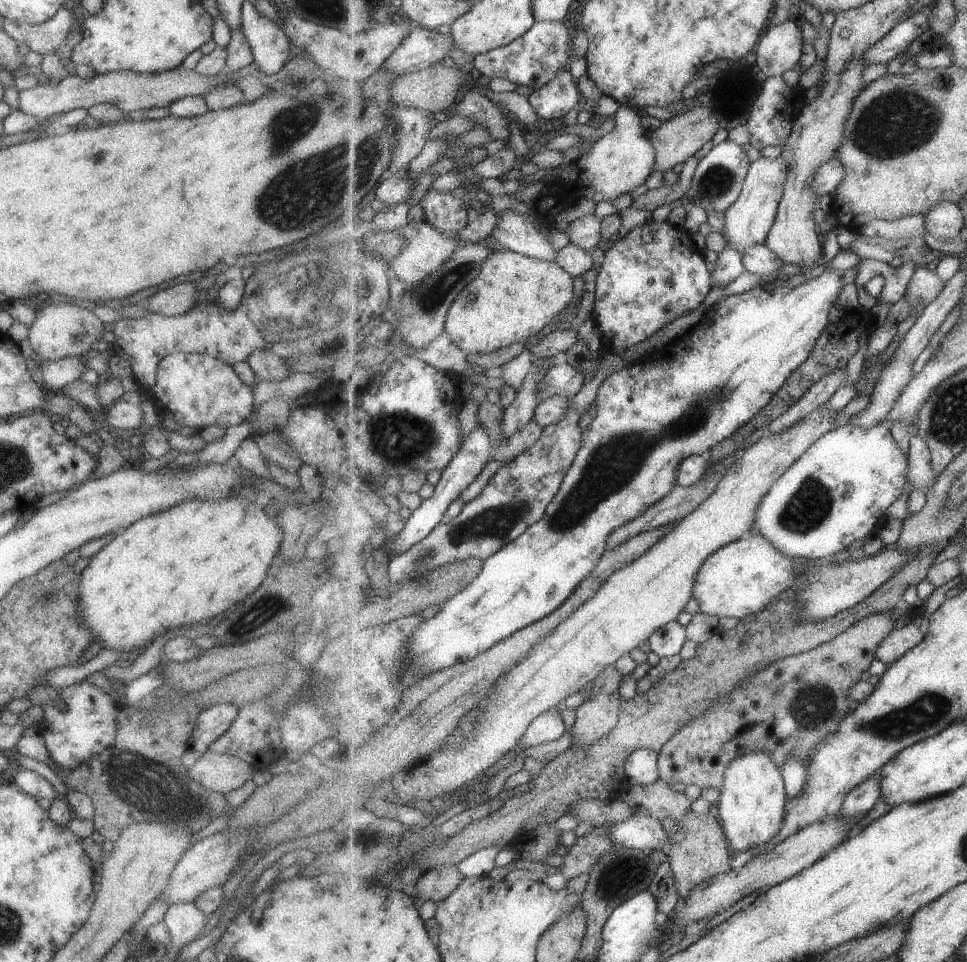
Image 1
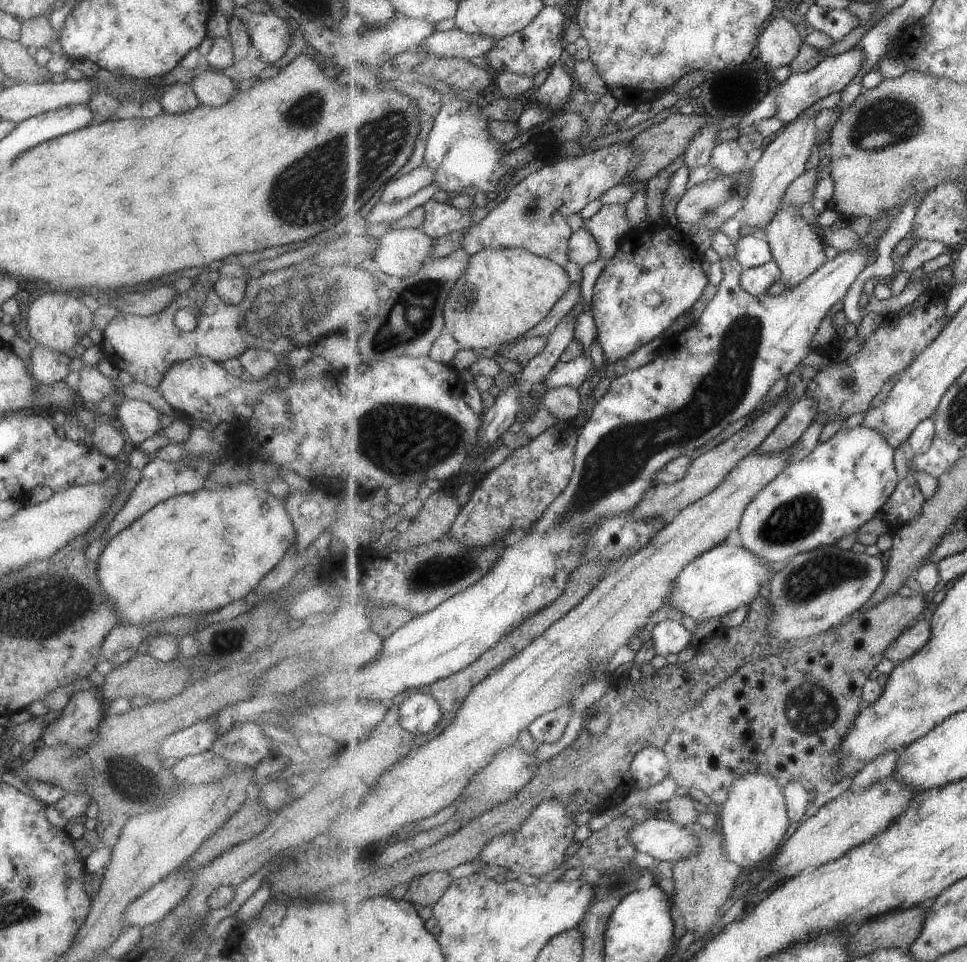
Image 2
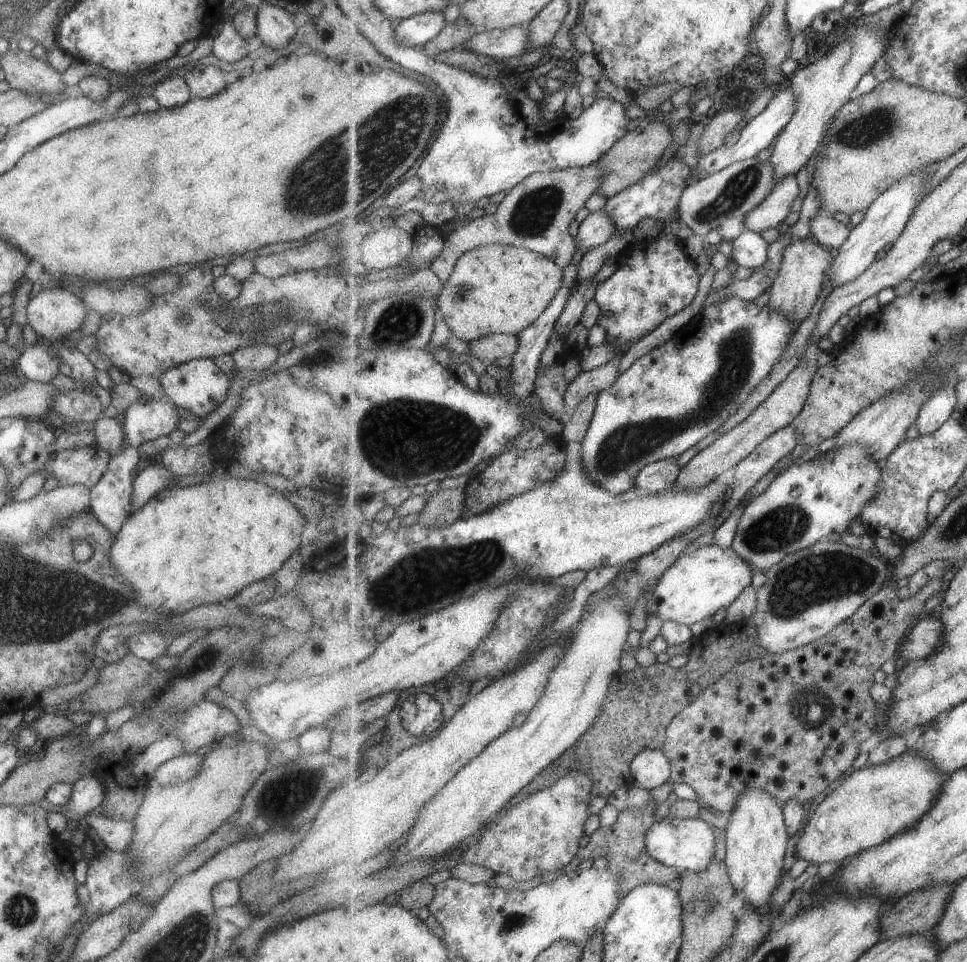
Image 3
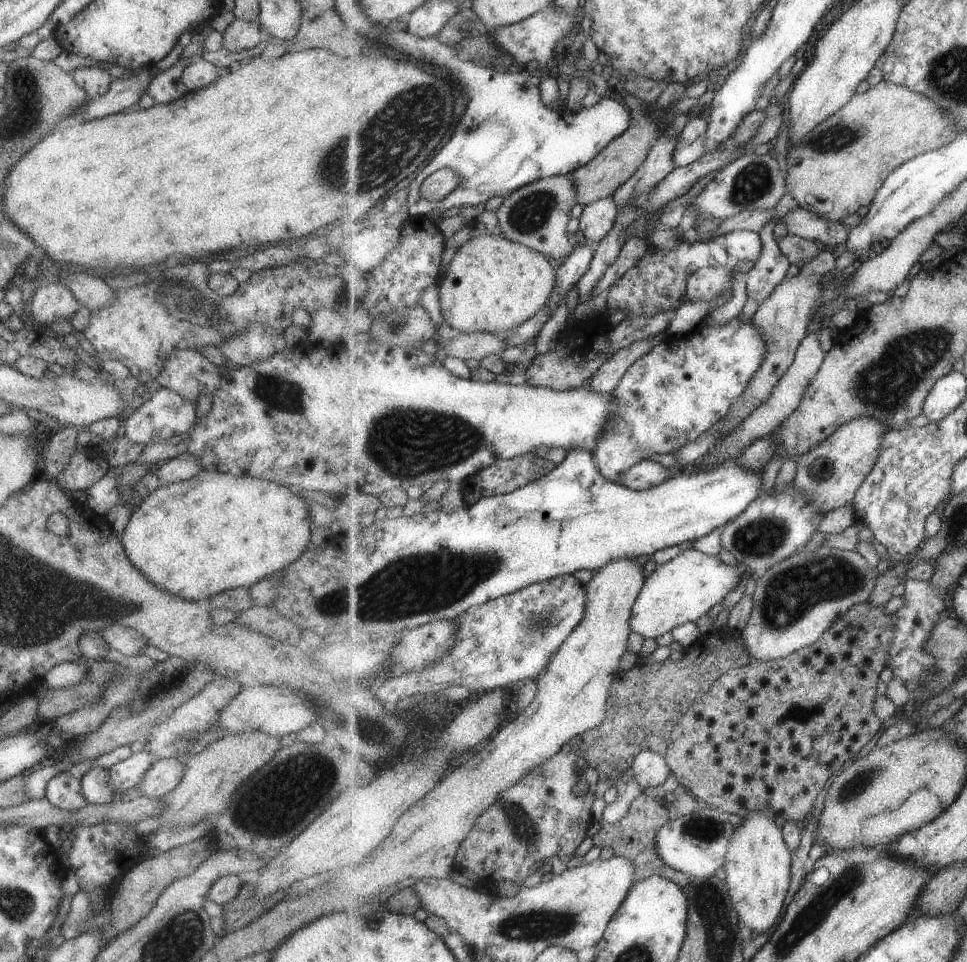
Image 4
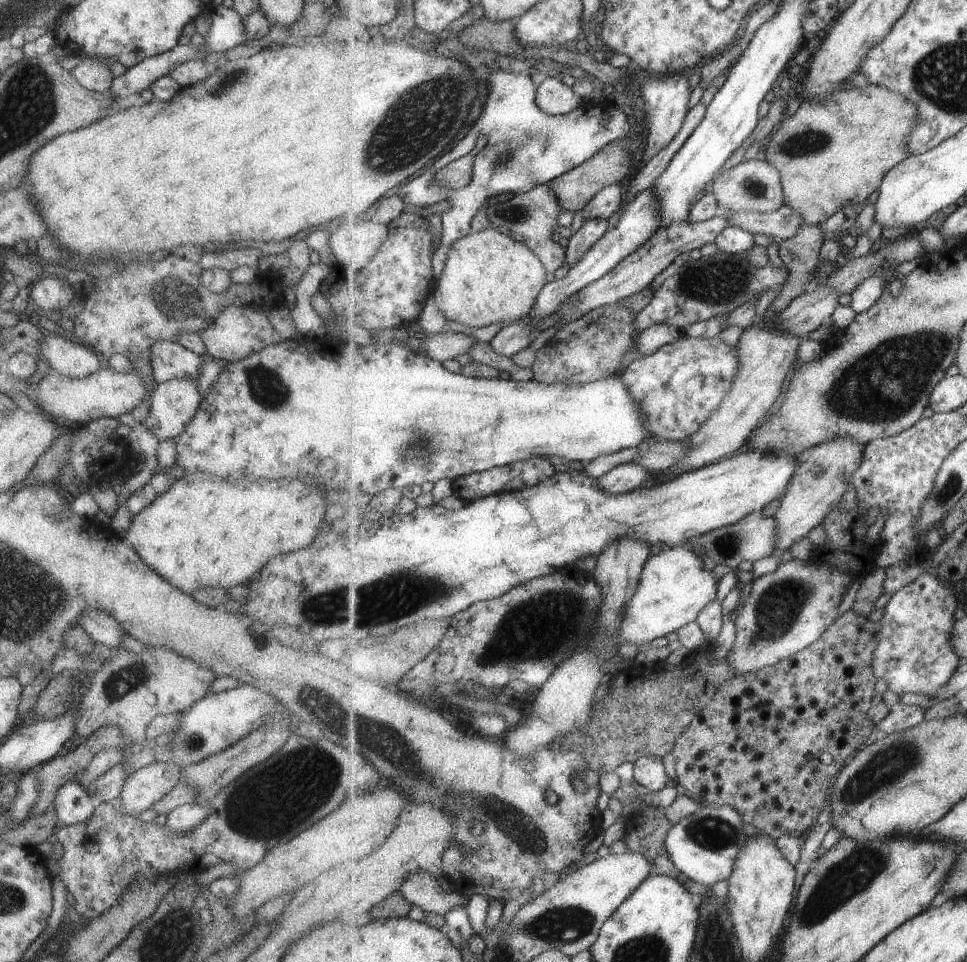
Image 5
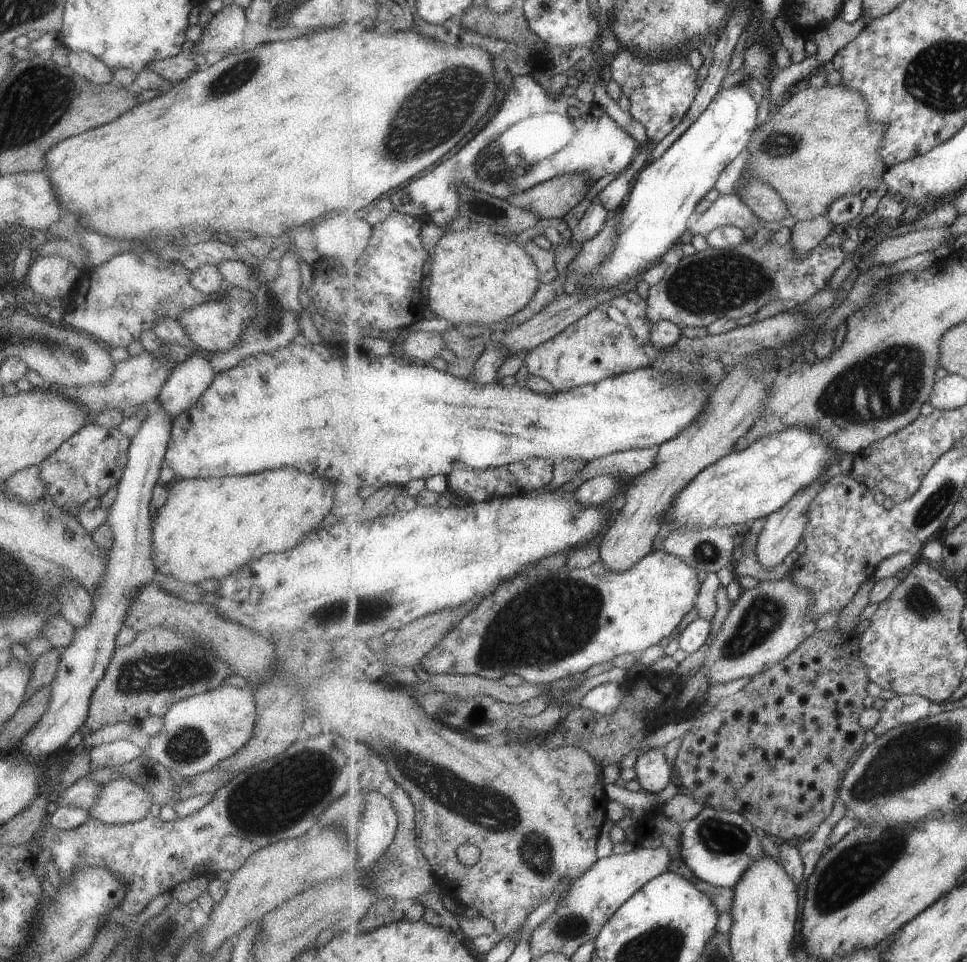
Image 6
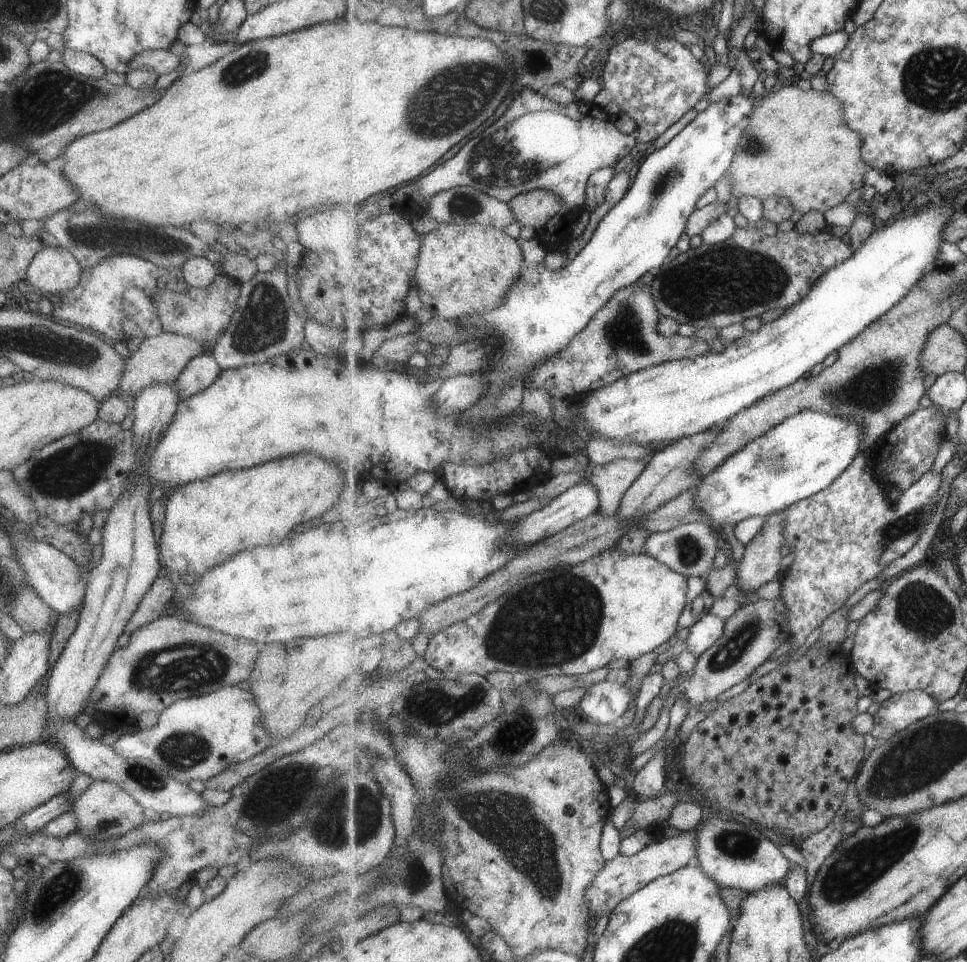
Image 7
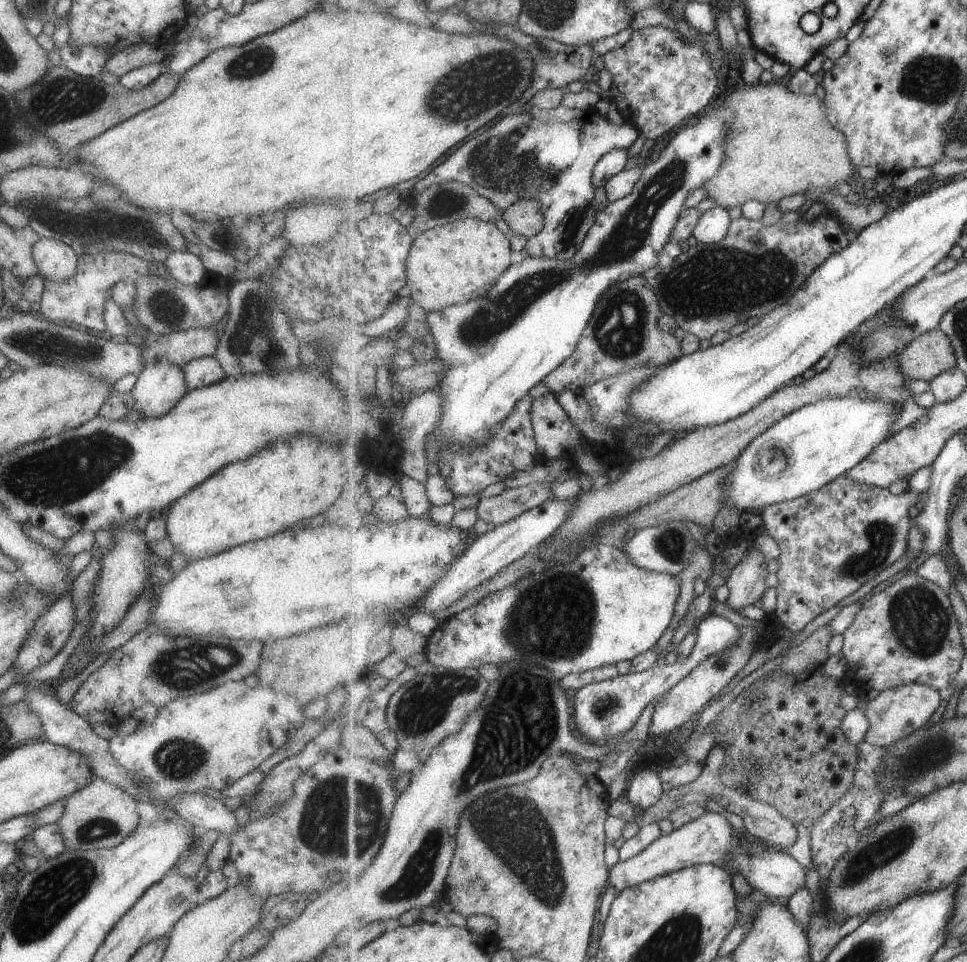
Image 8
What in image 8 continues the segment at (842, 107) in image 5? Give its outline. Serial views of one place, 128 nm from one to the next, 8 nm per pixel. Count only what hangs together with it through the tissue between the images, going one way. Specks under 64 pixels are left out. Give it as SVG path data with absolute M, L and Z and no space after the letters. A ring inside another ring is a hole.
M779 81L758 83L757 85L738 86L721 102L716 100L716 105L727 106L735 112L735 118L731 122L731 128L727 132L727 154L723 160L721 175L711 178L705 188L709 198L717 205L729 209L733 206L742 207L749 200L759 200L763 204L779 202L792 194L805 194L807 200L824 202L829 211L838 214L841 219L849 222L850 228L858 233L863 232L870 224L881 220L887 212L879 212L881 208L871 208L867 212L866 206L852 205L847 202L845 196L833 192L833 188L840 182L847 182L856 186L858 166L854 166L847 146L847 136L839 132L829 122L829 110L825 106L824 98L818 98L815 93L809 95L794 94L787 85Z

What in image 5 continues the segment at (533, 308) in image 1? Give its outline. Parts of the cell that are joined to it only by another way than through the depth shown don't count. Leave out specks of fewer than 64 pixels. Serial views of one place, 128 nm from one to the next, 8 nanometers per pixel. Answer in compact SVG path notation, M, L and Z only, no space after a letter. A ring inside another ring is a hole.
M489 228L483 232L471 232L450 247L445 269L442 276L435 280L432 294L447 319L479 329L497 322L513 323L521 316L531 314L547 283L547 270L534 249L526 243L517 242L512 236Z

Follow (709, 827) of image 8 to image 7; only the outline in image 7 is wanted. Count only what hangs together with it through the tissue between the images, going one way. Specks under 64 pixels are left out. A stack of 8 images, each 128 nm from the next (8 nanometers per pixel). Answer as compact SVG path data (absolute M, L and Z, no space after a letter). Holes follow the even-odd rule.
M698 830L686 831L681 835L664 836L650 846L643 848L635 855L617 856L608 861L606 868L595 878L594 884L586 895L587 908L590 911L590 921L601 916L610 916L613 910L635 892L642 890L651 881L668 876L685 866L695 863L698 856Z

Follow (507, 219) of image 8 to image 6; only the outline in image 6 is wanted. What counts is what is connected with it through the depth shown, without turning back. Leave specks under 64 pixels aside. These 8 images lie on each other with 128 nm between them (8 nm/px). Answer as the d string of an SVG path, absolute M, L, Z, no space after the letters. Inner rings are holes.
M582 175L554 177L514 195L509 202L518 208L533 211L543 219L562 219L584 199L591 186Z

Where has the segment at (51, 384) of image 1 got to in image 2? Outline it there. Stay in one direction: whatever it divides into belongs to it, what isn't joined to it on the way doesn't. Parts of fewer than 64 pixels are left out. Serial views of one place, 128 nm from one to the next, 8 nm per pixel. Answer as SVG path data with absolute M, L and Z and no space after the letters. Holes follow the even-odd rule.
M37 344L29 354L26 370L35 383L49 385L62 381L70 372L71 355Z

